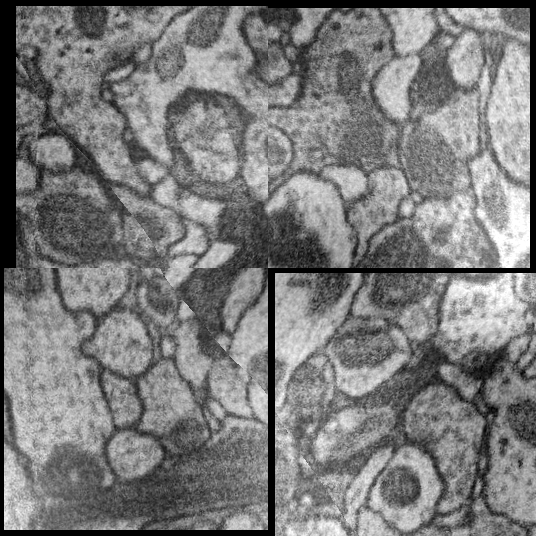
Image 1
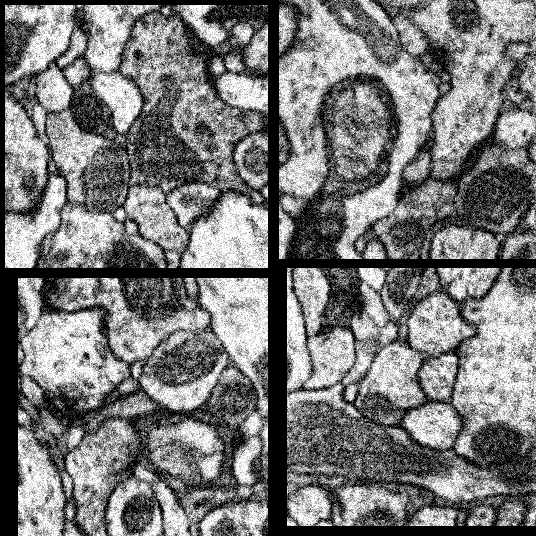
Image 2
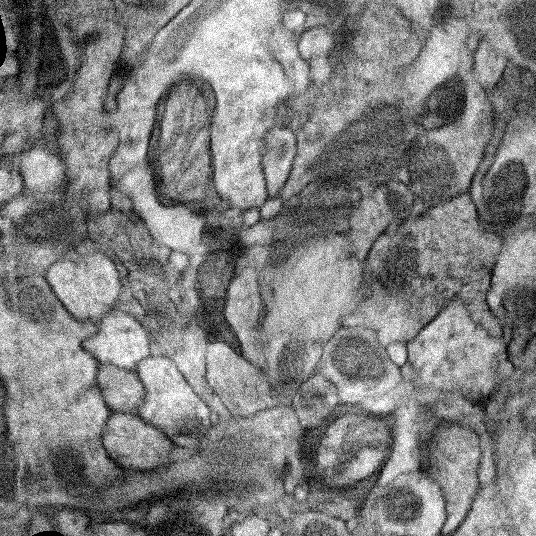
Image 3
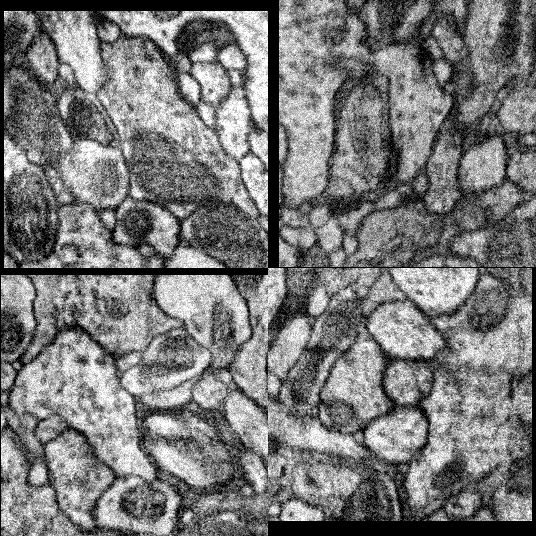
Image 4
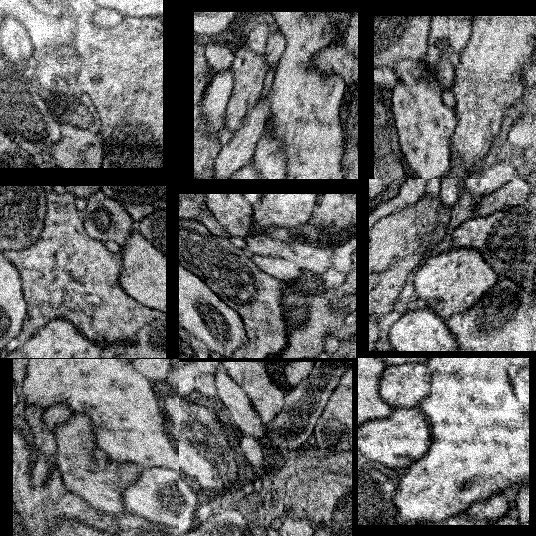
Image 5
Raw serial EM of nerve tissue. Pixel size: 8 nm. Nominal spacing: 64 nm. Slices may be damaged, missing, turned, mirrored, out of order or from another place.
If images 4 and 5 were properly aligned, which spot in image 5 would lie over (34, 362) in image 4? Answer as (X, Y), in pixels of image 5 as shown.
(20, 346)

